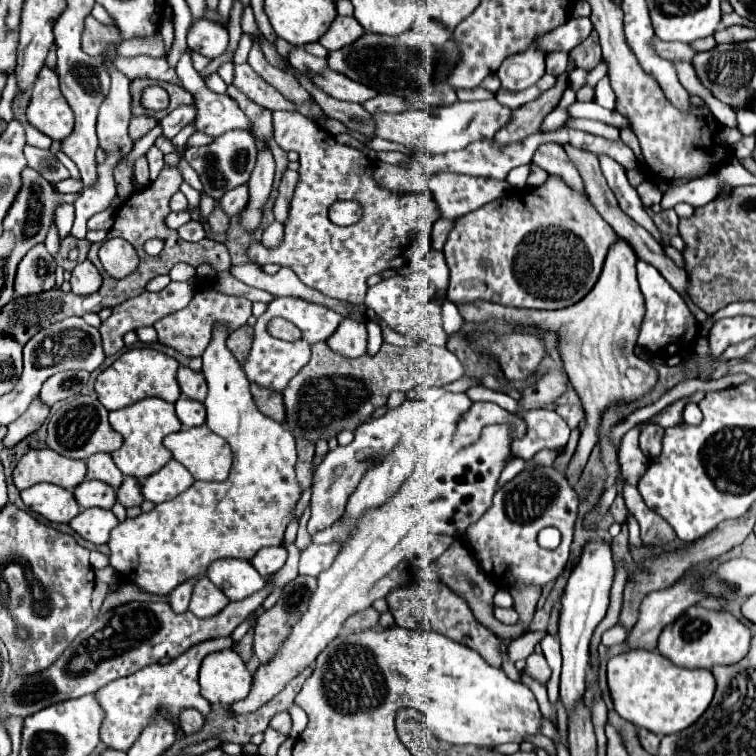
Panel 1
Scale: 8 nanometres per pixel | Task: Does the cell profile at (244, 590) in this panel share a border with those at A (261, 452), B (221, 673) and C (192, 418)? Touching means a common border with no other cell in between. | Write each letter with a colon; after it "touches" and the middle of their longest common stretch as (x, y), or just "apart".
A: touches (226, 557)
B: apart
C: apart

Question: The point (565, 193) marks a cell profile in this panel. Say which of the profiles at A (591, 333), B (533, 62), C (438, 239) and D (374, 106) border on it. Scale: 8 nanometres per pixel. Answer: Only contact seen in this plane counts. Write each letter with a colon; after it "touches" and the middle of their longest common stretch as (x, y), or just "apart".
A: touches (546, 309)
B: apart
C: touches (448, 233)
D: apart

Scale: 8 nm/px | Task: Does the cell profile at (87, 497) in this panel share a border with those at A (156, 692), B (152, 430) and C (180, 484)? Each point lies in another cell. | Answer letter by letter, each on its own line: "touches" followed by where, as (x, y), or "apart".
A: apart
B: apart
C: apart

